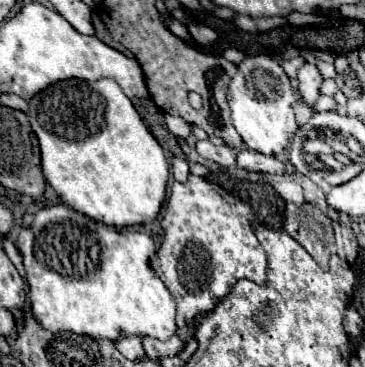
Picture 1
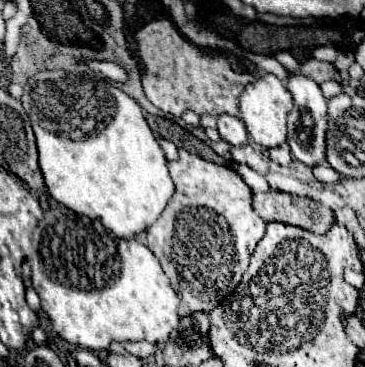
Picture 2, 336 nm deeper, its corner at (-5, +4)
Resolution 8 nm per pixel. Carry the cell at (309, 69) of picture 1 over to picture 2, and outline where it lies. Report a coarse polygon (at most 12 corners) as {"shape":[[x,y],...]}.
{"shape":[[305,75],[287,83],[291,155],[325,163],[327,99]]}

